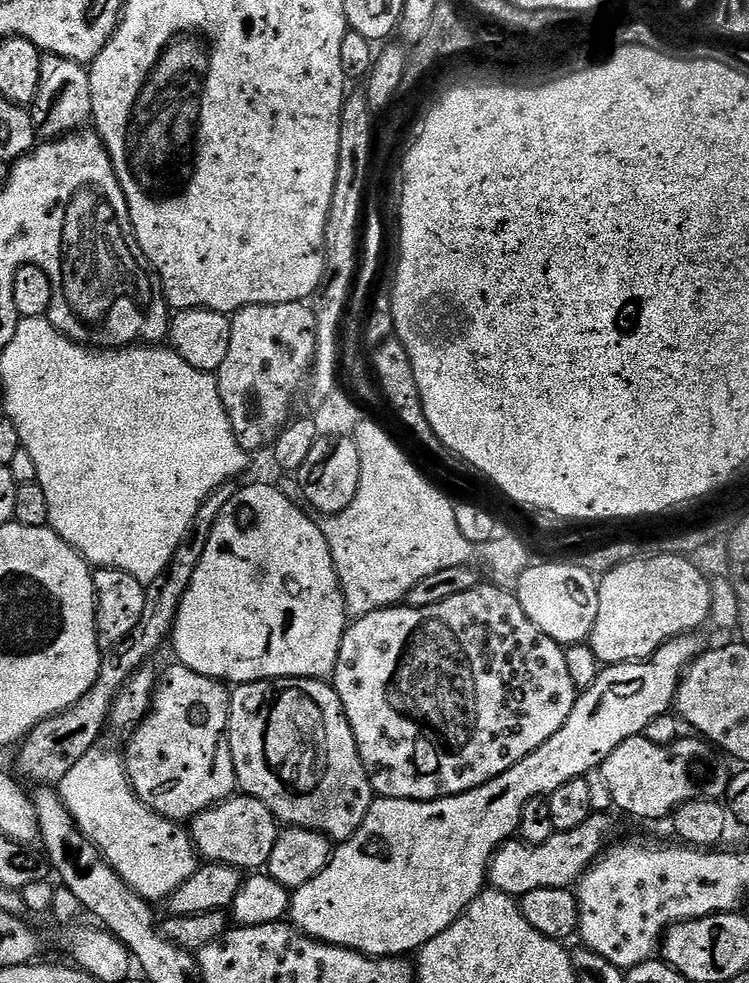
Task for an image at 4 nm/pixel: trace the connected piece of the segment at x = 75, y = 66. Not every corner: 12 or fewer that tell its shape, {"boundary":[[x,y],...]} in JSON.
{"boundary":[[41,55],[31,113],[41,141],[92,118],[88,68]]}

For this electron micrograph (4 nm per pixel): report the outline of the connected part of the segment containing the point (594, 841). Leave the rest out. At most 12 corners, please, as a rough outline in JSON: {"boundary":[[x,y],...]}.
{"boundary":[[593,814],[541,844],[507,840],[487,883],[513,898],[571,889],[609,847]]}

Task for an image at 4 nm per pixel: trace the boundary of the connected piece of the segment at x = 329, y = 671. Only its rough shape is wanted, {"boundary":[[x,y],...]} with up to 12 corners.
{"boundary":[[222,506],[170,646],[232,686],[324,680],[350,617],[323,527]]}

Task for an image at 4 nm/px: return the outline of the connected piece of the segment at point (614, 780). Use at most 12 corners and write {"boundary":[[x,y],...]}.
{"boundary":[[641,734],[600,764],[640,820],[727,797],[730,771],[700,738]]}

